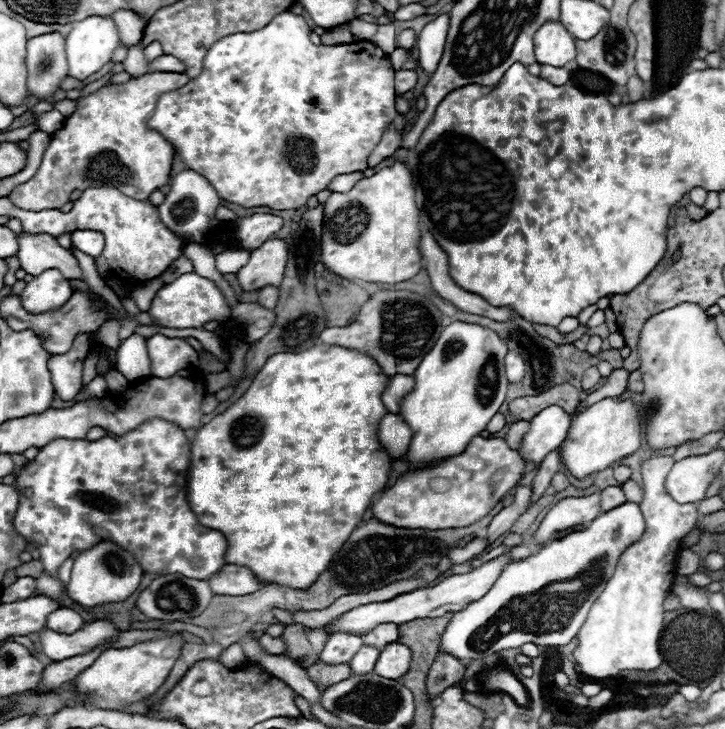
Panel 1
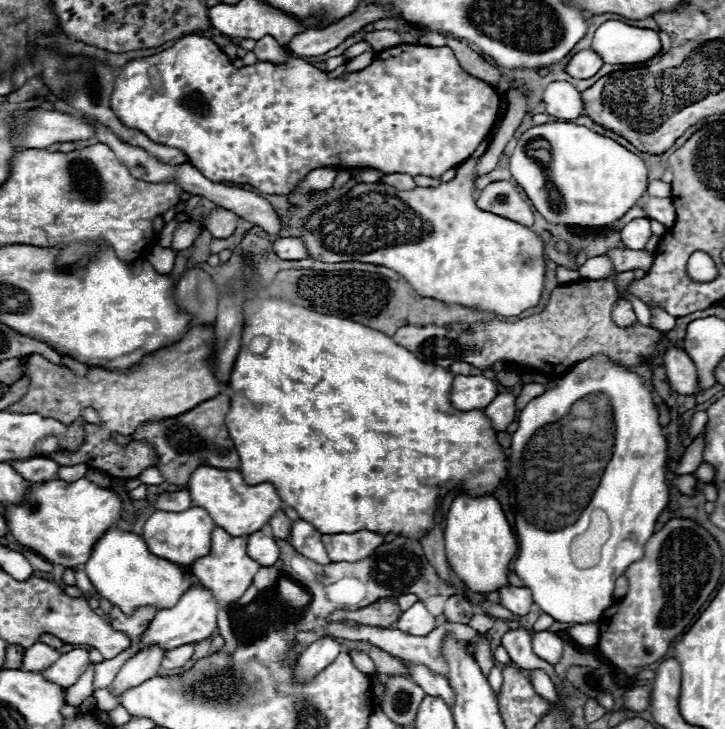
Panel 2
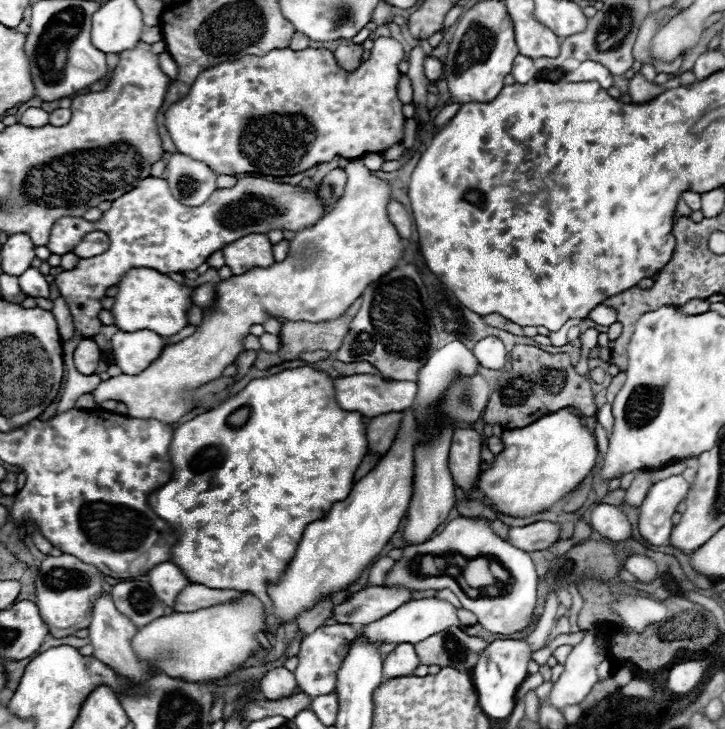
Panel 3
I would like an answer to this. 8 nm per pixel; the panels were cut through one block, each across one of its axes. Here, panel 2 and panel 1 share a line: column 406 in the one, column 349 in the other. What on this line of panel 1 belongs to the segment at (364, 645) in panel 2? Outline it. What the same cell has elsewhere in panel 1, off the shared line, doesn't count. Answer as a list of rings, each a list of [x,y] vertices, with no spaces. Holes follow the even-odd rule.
[[[316,662],[310,668],[306,668],[306,672],[314,684],[322,684],[324,688],[350,678],[348,664],[346,666],[322,666],[322,662]]]

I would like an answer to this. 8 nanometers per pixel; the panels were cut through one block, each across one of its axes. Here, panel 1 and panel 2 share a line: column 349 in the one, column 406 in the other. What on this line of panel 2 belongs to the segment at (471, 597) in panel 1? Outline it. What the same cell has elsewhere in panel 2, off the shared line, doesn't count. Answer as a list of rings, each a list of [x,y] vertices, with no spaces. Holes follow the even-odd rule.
[[[416,602],[412,608],[402,612],[398,620],[400,620],[398,628],[404,630],[406,634],[414,634],[414,636],[430,634],[438,624],[438,620],[426,610],[426,606],[422,602]]]

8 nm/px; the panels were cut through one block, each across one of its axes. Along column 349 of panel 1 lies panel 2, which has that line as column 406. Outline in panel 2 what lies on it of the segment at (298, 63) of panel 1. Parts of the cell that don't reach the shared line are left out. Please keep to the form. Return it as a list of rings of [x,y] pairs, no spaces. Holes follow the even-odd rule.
[[[184,36],[180,38],[172,48],[140,58],[140,60],[130,60],[122,72],[118,74],[114,82],[114,92],[110,106],[114,114],[120,118],[120,122],[128,128],[136,128],[144,132],[152,142],[164,144],[170,148],[178,148],[188,156],[188,162],[202,172],[202,176],[210,178],[212,182],[224,182],[224,184],[250,184],[262,194],[280,194],[286,196],[292,192],[292,188],[310,172],[322,166],[332,166],[332,168],[372,168],[380,170],[384,174],[400,172],[400,174],[410,174],[410,176],[430,176],[430,178],[440,178],[446,170],[454,168],[456,164],[464,162],[470,158],[470,154],[478,148],[482,138],[490,132],[490,128],[496,122],[498,116],[498,92],[470,76],[466,70],[460,68],[458,60],[454,58],[454,52],[448,46],[432,48],[432,46],[420,46],[420,44],[398,44],[394,48],[386,48],[376,54],[374,62],[360,70],[360,72],[350,72],[342,74],[338,78],[330,78],[326,72],[318,70],[316,66],[300,60],[300,58],[288,58],[286,64],[272,64],[272,62],[256,62],[252,66],[244,68],[234,68],[228,56],[208,38],[198,38],[198,36]]]

